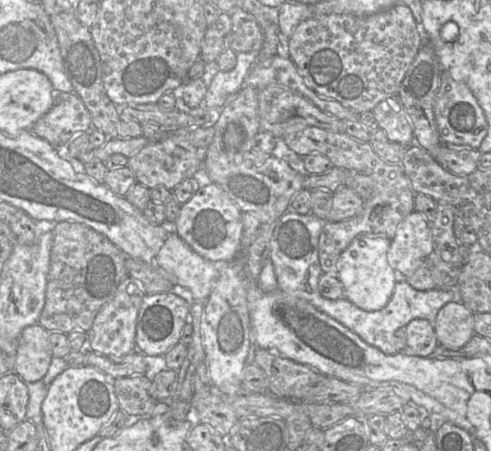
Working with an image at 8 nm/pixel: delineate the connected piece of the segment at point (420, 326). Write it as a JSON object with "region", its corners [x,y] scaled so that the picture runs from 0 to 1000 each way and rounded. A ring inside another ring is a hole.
{"region":[[[841,707],[825,725],[829,769],[827,785],[878,792],[892,756],[880,718],[866,707]]]}

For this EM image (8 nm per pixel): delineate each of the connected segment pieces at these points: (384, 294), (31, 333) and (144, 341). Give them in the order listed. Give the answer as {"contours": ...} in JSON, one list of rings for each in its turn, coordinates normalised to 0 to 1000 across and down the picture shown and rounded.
{"contours":[[[[731,521],[690,570],[684,612],[699,632],[701,661],[741,690],[770,690],[782,683],[811,623],[811,608],[788,574],[794,537],[786,525]]],[[[79,716],[55,723],[35,756],[31,827],[51,847],[86,843],[106,787],[100,741]]],[[[348,645],[295,652],[277,712],[279,778],[297,792],[334,792],[344,774],[365,761],[373,725],[383,714],[385,681],[379,665]]]]}

